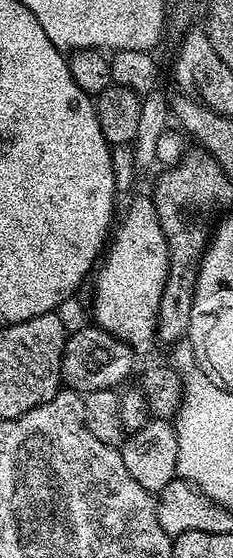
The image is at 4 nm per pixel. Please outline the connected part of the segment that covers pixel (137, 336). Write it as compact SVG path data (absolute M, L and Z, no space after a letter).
M148 194L137 195L126 205L125 216L122 219L120 216L107 254L95 275L97 292L93 295L93 315L97 318L94 319L96 326L110 331L134 349L140 348L140 343L149 338L152 340L157 329L159 301L168 276L169 246L163 237L155 205Z

